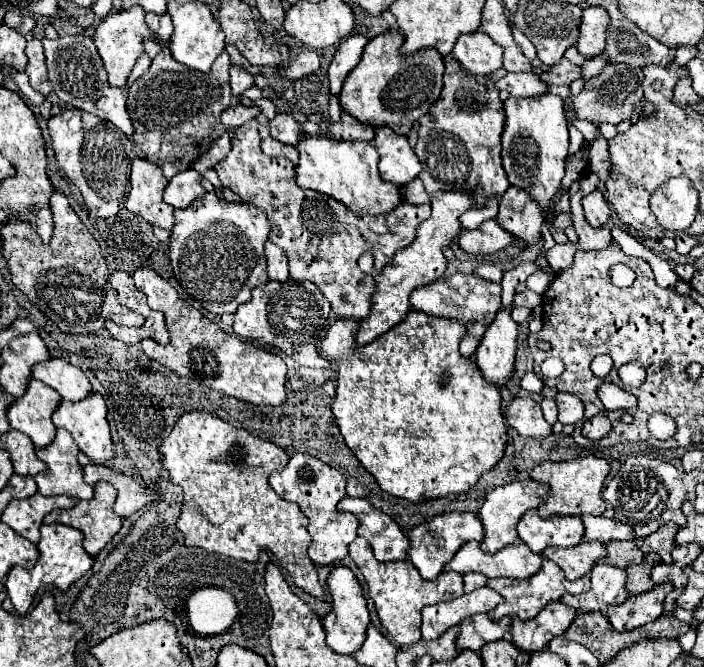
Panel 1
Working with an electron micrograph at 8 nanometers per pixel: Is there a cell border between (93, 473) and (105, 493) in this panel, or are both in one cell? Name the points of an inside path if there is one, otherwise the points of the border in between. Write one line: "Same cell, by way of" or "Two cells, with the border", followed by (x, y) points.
Two cells, with the border (94, 487), (98, 483), (105, 481), (116, 488), (117, 497), (114, 511), (124, 521)

